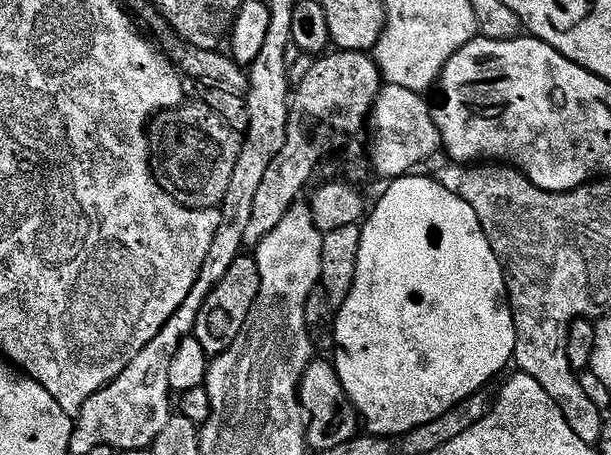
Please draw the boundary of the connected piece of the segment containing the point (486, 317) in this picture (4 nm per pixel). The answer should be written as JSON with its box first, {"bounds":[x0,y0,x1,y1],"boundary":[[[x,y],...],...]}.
{"bounds":[335,176,515,439],"boundary":[[[404,176],[390,180],[388,182],[389,190],[381,197],[381,202],[377,206],[372,206],[371,212],[364,218],[361,225],[361,242],[359,243],[359,263],[355,271],[355,283],[351,287],[351,295],[347,295],[347,299],[336,310],[337,322],[335,323],[335,354],[337,353],[337,361],[335,360],[335,368],[339,379],[343,383],[343,387],[349,396],[349,402],[357,409],[358,418],[363,422],[364,428],[368,432],[375,433],[379,437],[387,437],[390,439],[400,438],[402,435],[412,431],[413,428],[422,427],[423,424],[431,423],[432,420],[446,415],[447,411],[451,411],[459,403],[463,403],[469,397],[482,392],[486,388],[492,377],[497,377],[504,371],[513,361],[513,352],[515,351],[515,323],[513,322],[513,312],[509,306],[509,299],[505,291],[505,276],[503,275],[503,267],[499,263],[499,259],[495,259],[495,251],[491,251],[491,243],[487,243],[487,235],[483,231],[483,227],[479,223],[479,215],[475,215],[475,211],[471,207],[471,203],[467,203],[457,193],[447,191],[447,187],[440,180],[431,177],[411,177]]]}

